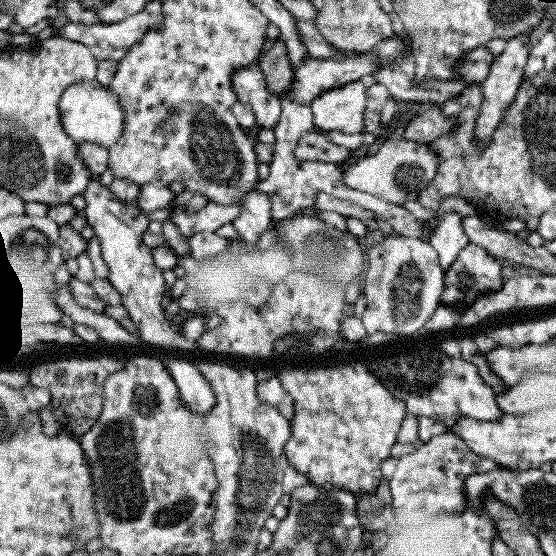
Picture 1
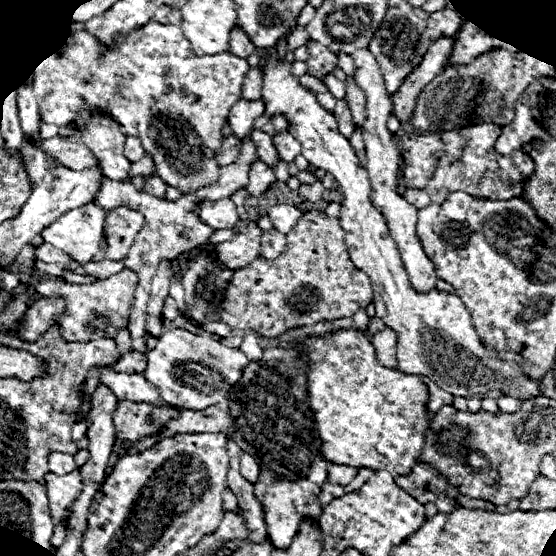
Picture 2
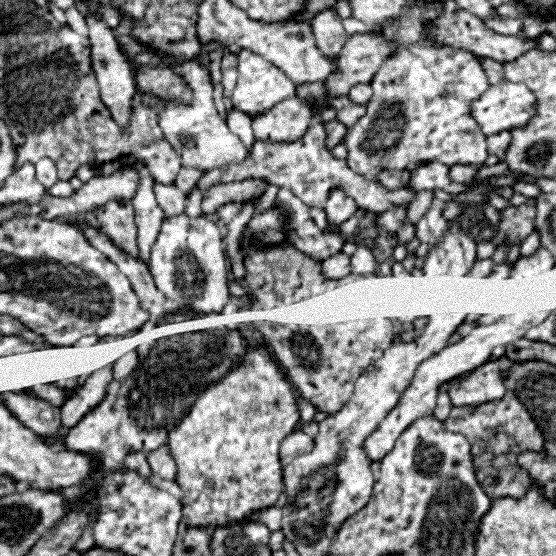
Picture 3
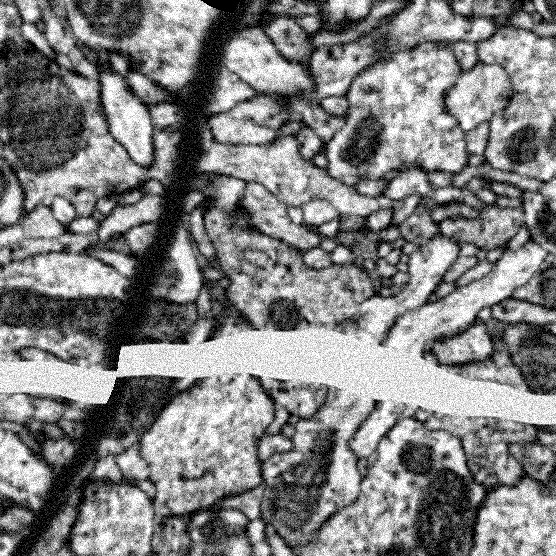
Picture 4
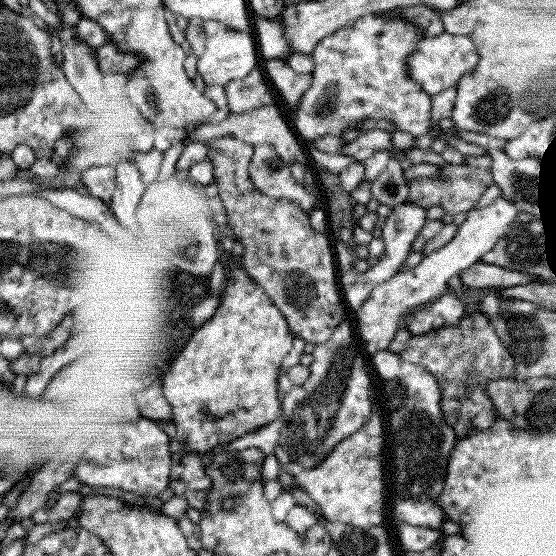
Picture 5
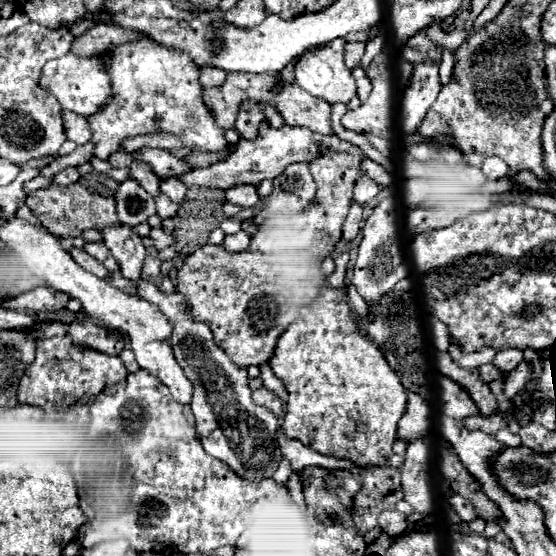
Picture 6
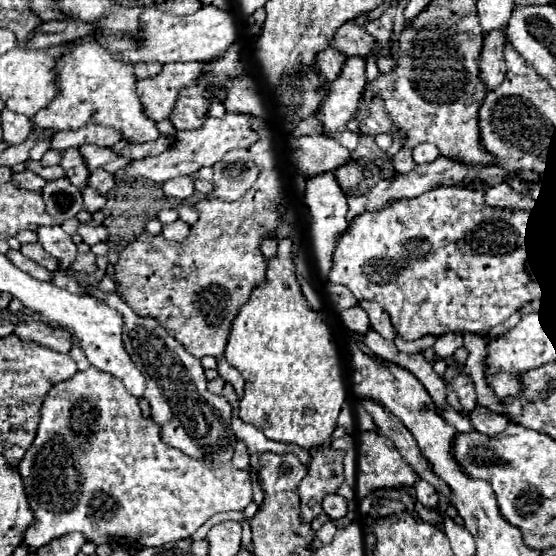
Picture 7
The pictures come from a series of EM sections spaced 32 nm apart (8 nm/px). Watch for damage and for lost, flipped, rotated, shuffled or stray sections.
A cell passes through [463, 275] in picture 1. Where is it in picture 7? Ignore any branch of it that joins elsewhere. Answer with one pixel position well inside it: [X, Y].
[347, 177]

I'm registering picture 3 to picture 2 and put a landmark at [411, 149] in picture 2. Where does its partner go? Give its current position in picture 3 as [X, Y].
[483, 375]

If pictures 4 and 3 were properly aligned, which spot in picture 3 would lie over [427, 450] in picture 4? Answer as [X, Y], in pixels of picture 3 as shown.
[440, 456]

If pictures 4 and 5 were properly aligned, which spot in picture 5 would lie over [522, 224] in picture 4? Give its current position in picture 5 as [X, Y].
[488, 183]

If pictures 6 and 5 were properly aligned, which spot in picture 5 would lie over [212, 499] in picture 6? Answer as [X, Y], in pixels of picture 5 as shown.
[353, 475]

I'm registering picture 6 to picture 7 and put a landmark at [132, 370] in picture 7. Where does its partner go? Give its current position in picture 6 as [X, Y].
[179, 378]

